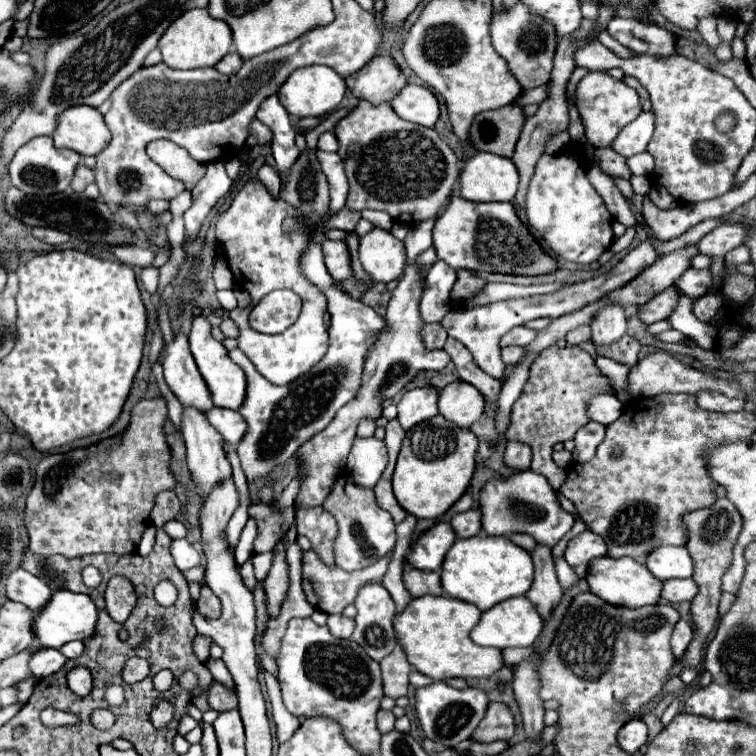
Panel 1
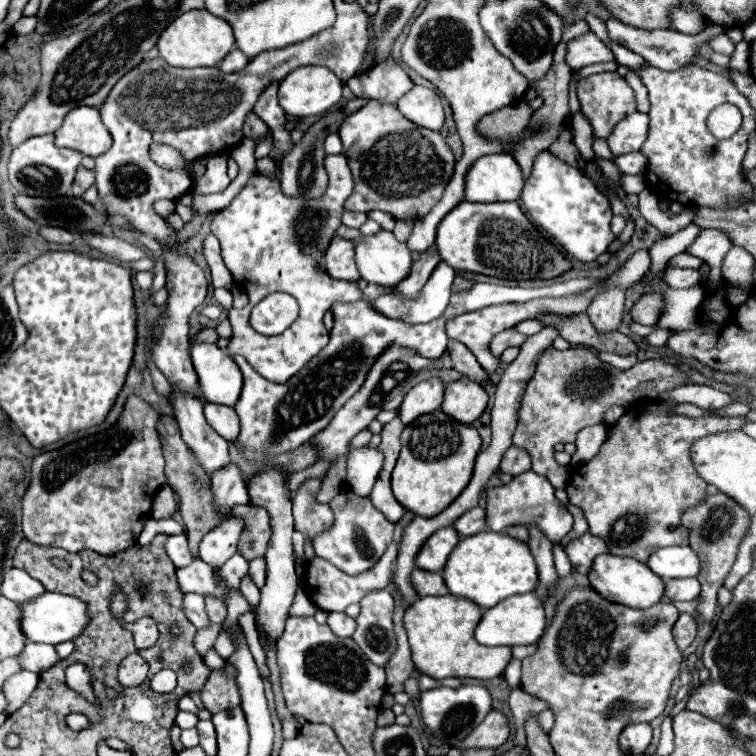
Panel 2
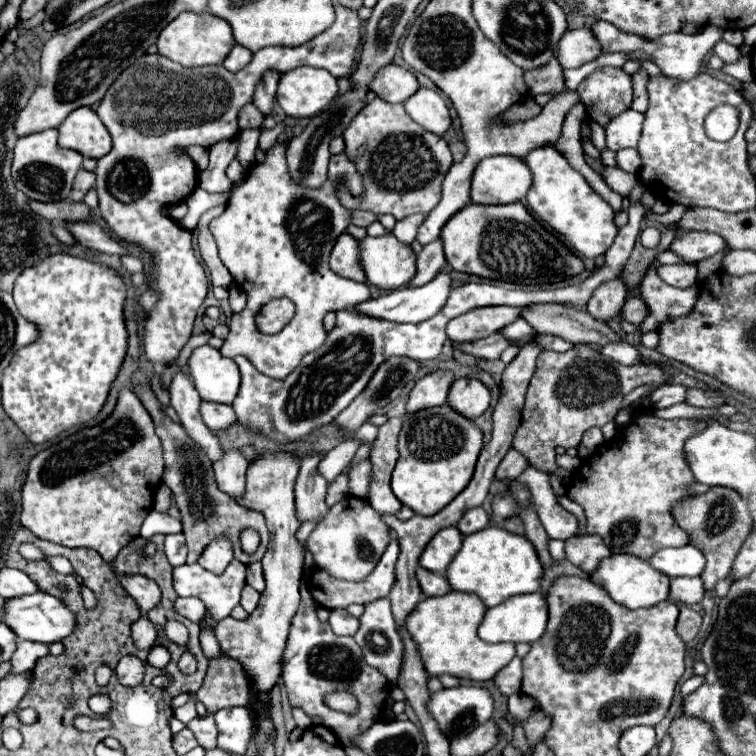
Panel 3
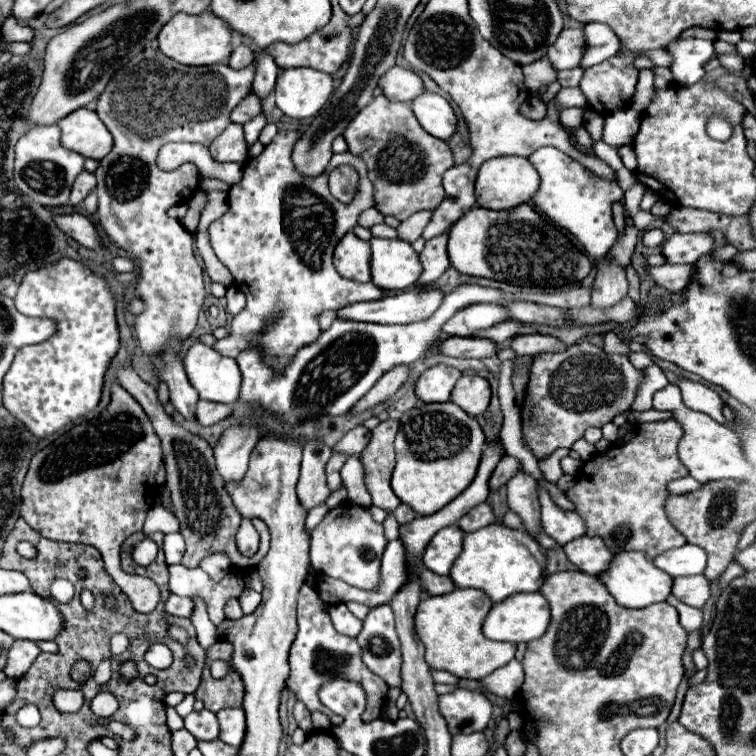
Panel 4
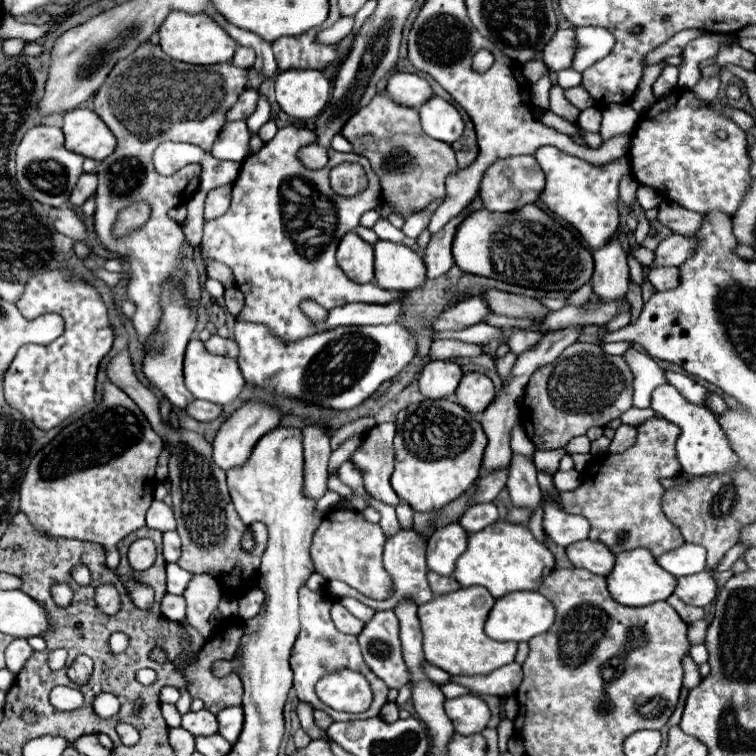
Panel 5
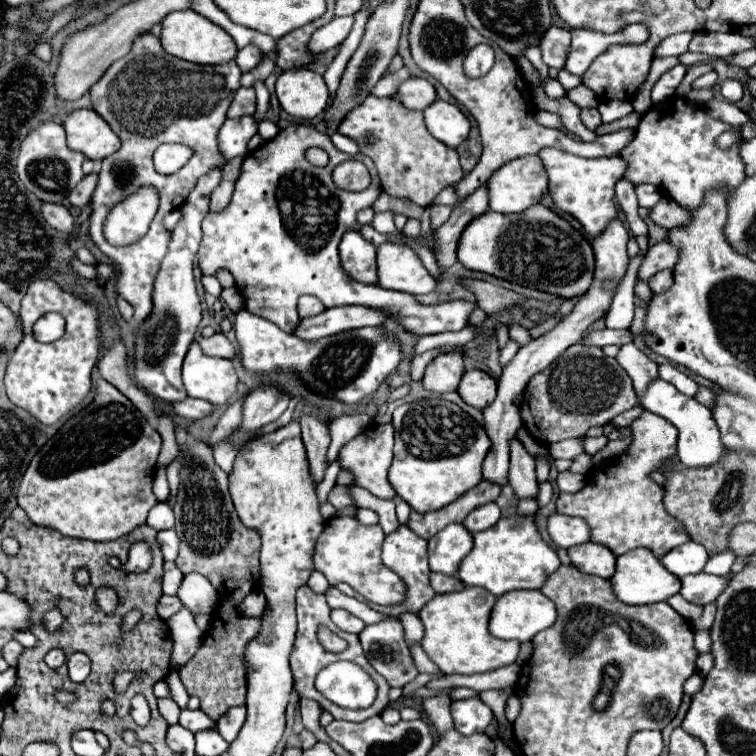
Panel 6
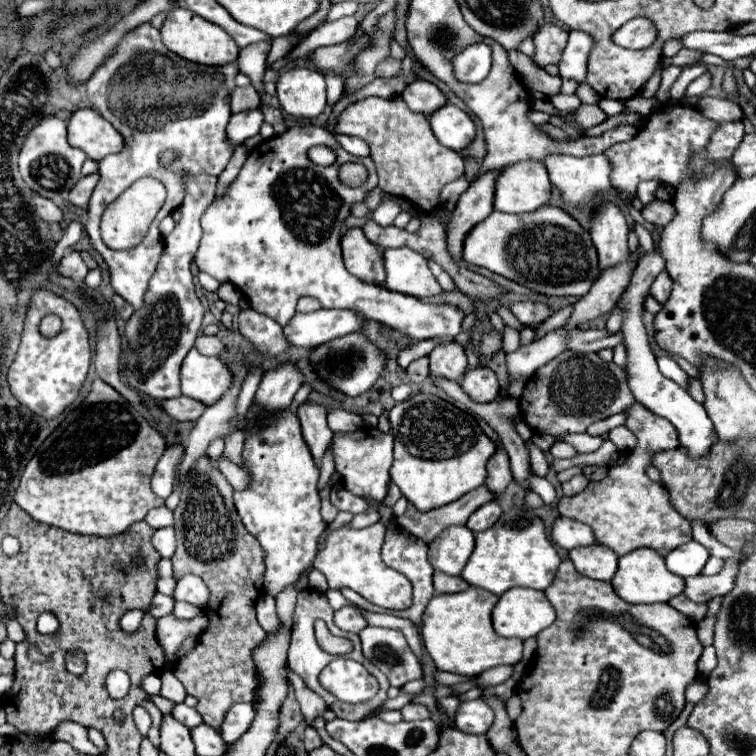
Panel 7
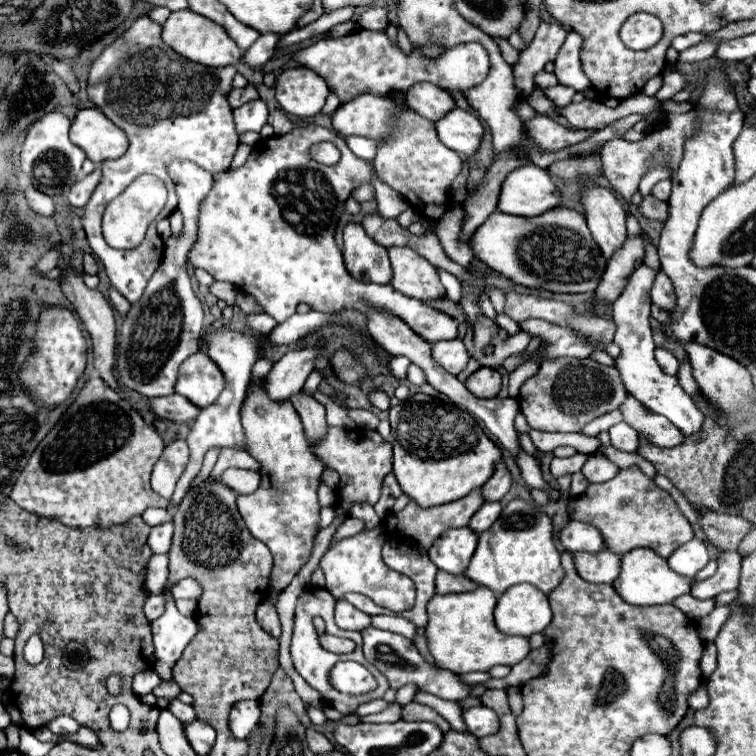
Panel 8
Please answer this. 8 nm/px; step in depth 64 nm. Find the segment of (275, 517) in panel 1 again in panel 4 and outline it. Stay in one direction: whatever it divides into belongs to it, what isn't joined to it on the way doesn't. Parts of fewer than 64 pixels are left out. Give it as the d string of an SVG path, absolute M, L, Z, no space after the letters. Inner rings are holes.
M132 366L122 368L116 374L116 378L118 378L120 386L124 386L138 400L138 404L144 408L144 412L148 414L148 418L150 418L150 422L154 426L154 432L162 440L164 466L166 466L166 486L170 488L170 492L174 496L172 502L174 502L174 508L176 508L176 518L180 520L180 534L186 540L186 554L182 558L182 564L188 566L188 568L194 568L210 552L224 550L224 552L228 552L228 556L232 560L232 566L236 566L240 570L250 570L250 568L258 566L260 560L264 558L264 554L268 552L268 544L270 544L268 528L266 528L266 524L262 520L254 520L254 528L260 532L260 548L258 548L258 552L252 558L242 556L238 552L238 548L236 548L236 532L238 532L238 526L242 522L242 516L236 510L232 498L228 496L228 492L224 488L224 482L220 480L220 476L216 472L212 446L204 438L188 432L180 424L176 424L164 412L164 408L162 408L162 404L158 400L156 388L146 384L132 370Z

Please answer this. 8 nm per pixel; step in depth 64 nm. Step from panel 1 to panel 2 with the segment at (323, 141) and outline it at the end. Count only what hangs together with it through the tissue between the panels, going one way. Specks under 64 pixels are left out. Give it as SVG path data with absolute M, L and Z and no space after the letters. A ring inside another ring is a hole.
M328 134L324 140L324 152L326 154L340 154L342 152L342 142L338 134Z

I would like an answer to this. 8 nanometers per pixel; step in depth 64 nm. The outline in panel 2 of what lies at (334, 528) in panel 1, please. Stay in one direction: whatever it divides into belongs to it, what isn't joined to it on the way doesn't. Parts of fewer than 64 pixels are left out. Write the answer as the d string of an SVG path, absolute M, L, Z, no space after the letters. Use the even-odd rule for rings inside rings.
M310 478L302 484L292 500L294 512L294 530L306 534L306 538L314 540L318 534L326 532L334 524L334 514L328 504L316 504L312 500L312 488L316 488L316 478Z

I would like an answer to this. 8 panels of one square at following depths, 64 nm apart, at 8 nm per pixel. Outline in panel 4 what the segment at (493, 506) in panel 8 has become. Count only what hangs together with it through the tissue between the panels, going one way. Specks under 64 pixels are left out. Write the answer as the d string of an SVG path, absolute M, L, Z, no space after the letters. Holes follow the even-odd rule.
M478 504L478 506L472 508L466 516L460 518L458 526L468 534L468 532L480 530L480 528L492 524L492 522L494 522L494 514L492 514L490 506L488 506L488 504Z

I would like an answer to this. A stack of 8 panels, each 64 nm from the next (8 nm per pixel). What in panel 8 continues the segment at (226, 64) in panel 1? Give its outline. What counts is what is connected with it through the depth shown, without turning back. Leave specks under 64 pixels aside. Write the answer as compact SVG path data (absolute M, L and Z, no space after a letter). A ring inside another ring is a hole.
M262 34L260 40L256 40L242 56L242 62L252 70L262 70L264 64L274 56L274 48L278 44L276 34Z

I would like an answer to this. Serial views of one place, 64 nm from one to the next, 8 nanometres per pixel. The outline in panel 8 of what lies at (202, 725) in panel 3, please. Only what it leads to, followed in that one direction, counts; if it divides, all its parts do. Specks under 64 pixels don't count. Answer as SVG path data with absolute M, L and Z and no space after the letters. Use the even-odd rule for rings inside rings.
M172 700L172 702L168 704L168 710L170 710L180 722L184 722L184 724L196 720L196 712L194 712L194 708L188 706L188 704L184 704L184 702L180 702L180 700Z

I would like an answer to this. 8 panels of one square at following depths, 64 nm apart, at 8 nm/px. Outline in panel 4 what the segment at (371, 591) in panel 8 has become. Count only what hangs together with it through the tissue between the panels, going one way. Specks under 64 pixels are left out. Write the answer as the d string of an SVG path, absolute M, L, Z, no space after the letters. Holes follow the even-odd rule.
M346 502L324 516L324 520L310 532L310 562L316 572L344 580L358 588L374 588L380 572L380 558L388 540L384 526L374 522L368 508Z

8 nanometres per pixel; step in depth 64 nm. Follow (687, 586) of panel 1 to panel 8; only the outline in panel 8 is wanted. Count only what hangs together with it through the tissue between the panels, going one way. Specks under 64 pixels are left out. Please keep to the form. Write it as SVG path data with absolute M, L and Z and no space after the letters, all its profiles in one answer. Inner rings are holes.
M728 550L728 552L720 554L716 574L706 580L694 580L690 594L698 600L708 600L722 592L736 590L738 578L740 578L740 560L742 560L742 556L738 552Z

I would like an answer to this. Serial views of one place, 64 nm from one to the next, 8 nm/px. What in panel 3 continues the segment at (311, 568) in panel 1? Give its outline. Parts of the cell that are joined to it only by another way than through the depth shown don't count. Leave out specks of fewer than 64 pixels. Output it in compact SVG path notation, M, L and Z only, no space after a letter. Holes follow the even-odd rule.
M392 540L386 548L386 552L382 554L380 562L376 564L376 568L360 582L348 582L348 580L342 580L342 578L334 578L328 570L324 568L314 568L312 572L312 596L314 600L328 608L328 610L338 610L338 608L348 608L350 604L366 604L368 600L376 600L380 596L388 596L392 584L394 584L394 564L396 564L396 558L398 558L398 542Z

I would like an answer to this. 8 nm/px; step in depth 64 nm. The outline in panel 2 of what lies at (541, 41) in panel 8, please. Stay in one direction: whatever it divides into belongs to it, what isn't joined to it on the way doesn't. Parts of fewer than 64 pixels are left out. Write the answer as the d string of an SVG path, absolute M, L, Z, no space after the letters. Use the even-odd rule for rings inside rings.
M588 32L588 36L580 36L568 42L566 60L574 70L580 70L600 62L614 62L614 54L596 38L594 32Z

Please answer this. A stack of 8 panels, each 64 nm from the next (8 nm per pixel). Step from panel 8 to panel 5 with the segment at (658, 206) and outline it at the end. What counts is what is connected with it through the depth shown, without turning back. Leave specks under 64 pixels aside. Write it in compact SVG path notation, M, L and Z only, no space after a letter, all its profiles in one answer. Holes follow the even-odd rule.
M662 202L660 204L660 214L658 220L668 226L674 234L684 234L684 236L694 236L694 232L698 232L704 224L704 214L700 212L692 212L686 208L680 208L678 204L668 204Z

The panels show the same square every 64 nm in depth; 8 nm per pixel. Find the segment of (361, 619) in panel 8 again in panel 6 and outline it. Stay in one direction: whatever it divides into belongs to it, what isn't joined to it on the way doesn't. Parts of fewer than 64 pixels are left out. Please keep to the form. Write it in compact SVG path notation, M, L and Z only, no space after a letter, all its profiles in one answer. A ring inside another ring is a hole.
M332 610L332 622L334 622L340 630L344 630L344 632L354 632L354 634L358 634L358 632L366 626L360 618L352 616L348 610Z

